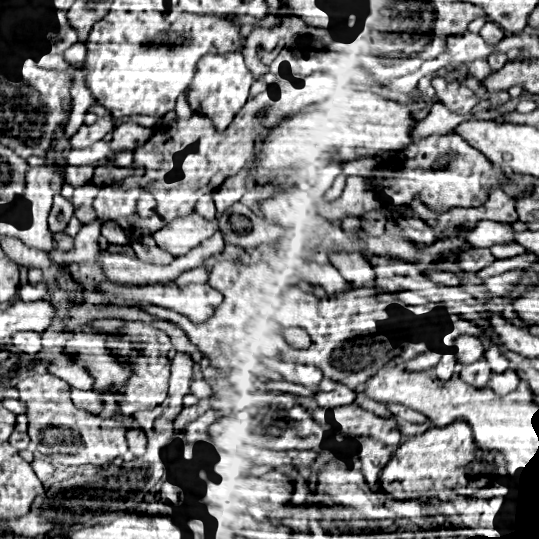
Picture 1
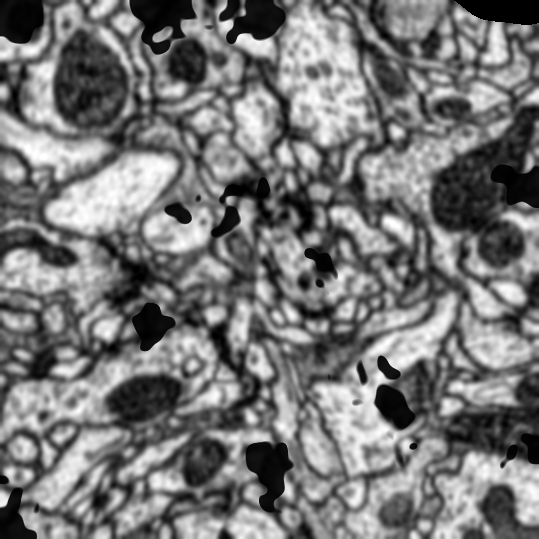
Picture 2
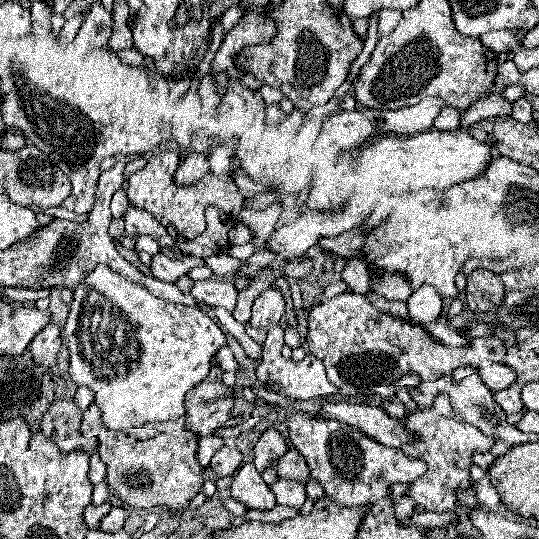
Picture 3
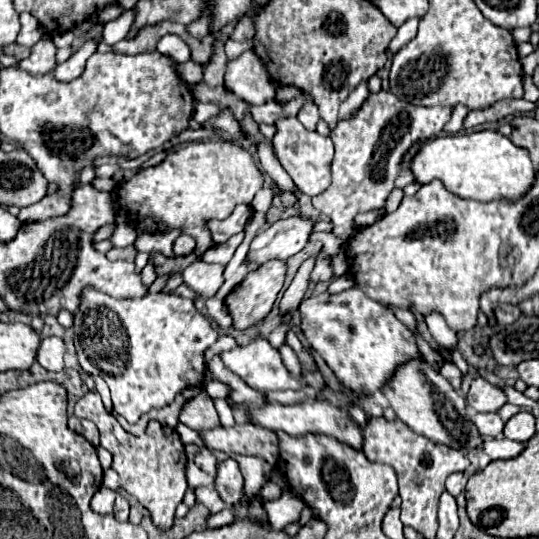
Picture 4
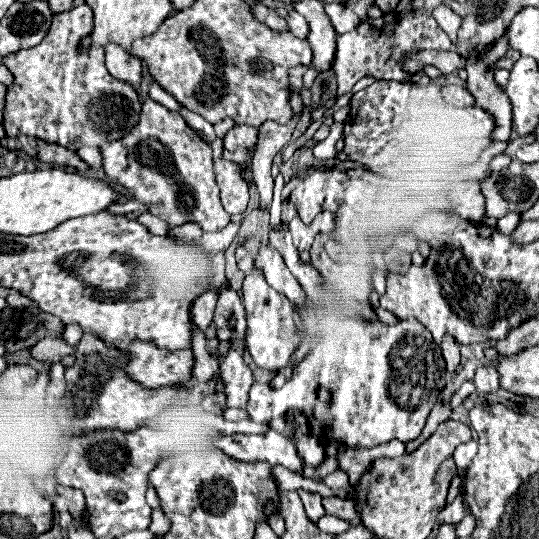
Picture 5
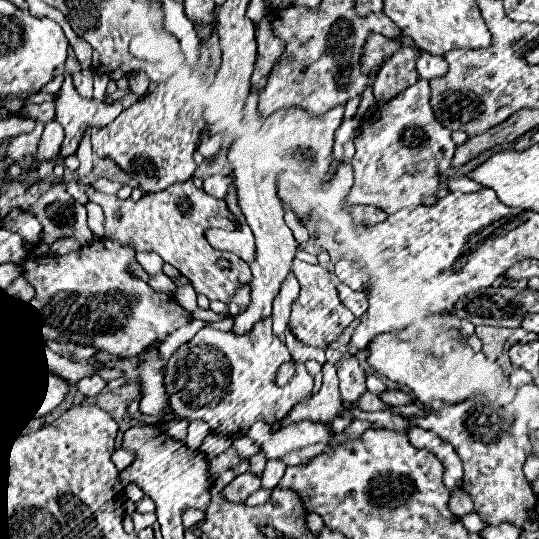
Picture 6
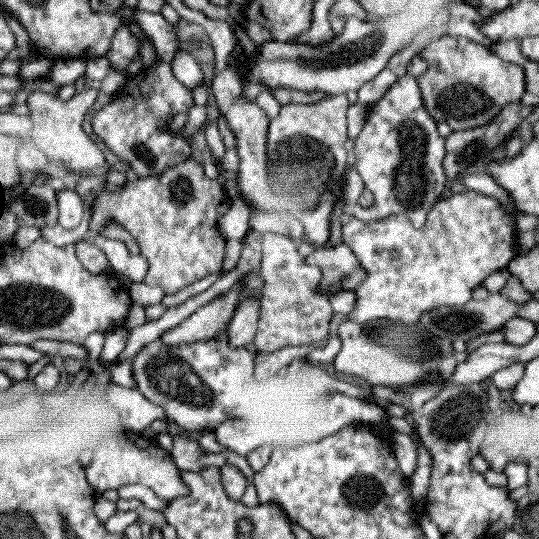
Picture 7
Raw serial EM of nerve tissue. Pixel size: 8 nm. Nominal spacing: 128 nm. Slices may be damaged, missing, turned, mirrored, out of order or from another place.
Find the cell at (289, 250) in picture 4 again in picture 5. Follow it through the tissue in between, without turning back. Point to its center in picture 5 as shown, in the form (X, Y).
(274, 269)

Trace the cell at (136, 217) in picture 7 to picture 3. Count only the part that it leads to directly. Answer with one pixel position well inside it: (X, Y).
(157, 192)

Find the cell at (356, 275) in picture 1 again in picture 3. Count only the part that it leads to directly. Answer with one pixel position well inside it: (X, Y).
(425, 305)

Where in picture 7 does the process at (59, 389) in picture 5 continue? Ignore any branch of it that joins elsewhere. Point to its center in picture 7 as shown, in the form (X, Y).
(470, 512)

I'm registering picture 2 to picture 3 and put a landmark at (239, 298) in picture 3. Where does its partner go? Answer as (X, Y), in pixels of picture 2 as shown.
(274, 347)

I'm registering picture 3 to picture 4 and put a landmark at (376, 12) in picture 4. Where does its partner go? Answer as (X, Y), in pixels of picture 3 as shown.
(342, 25)

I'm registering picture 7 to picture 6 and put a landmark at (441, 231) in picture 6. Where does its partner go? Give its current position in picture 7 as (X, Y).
(442, 232)

